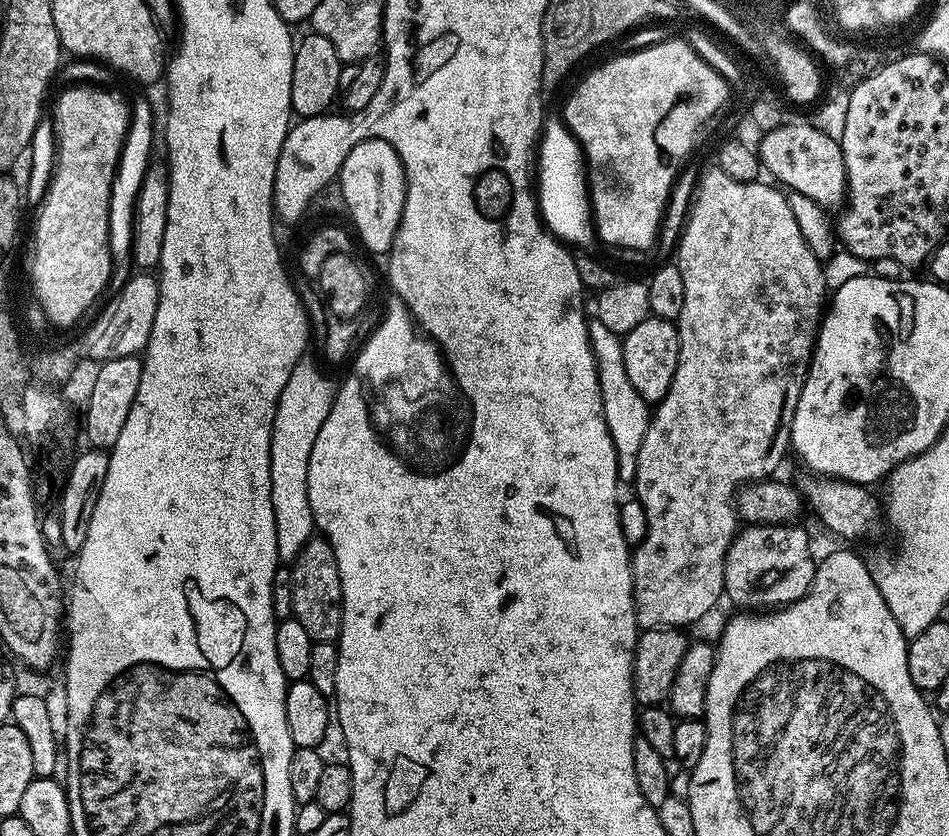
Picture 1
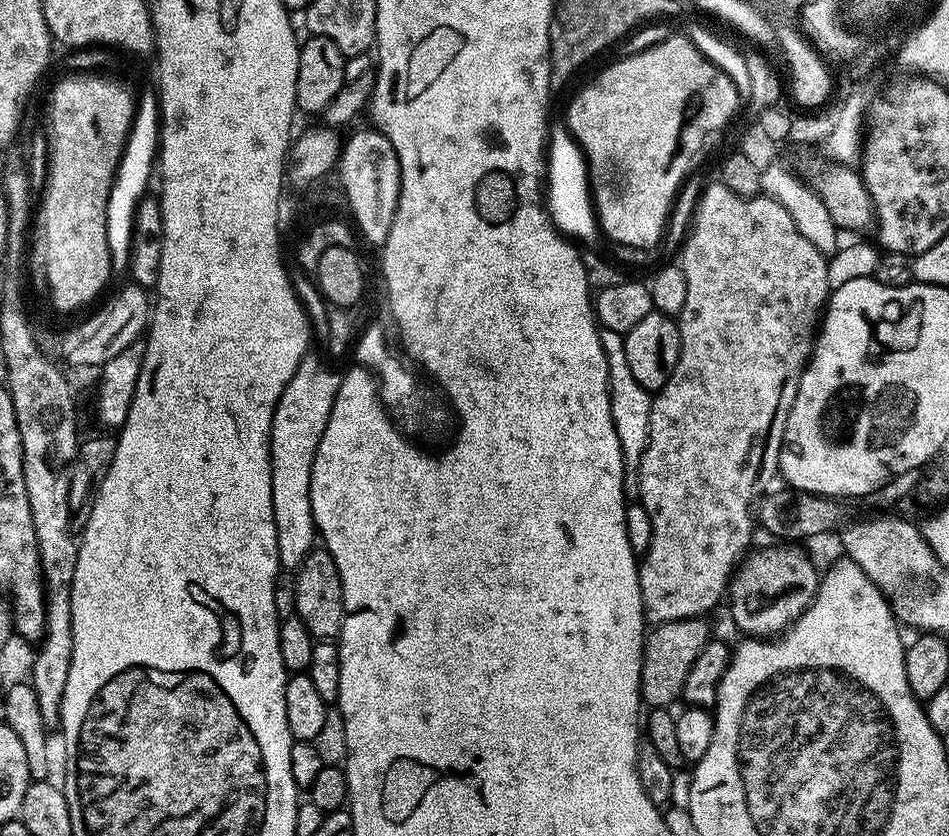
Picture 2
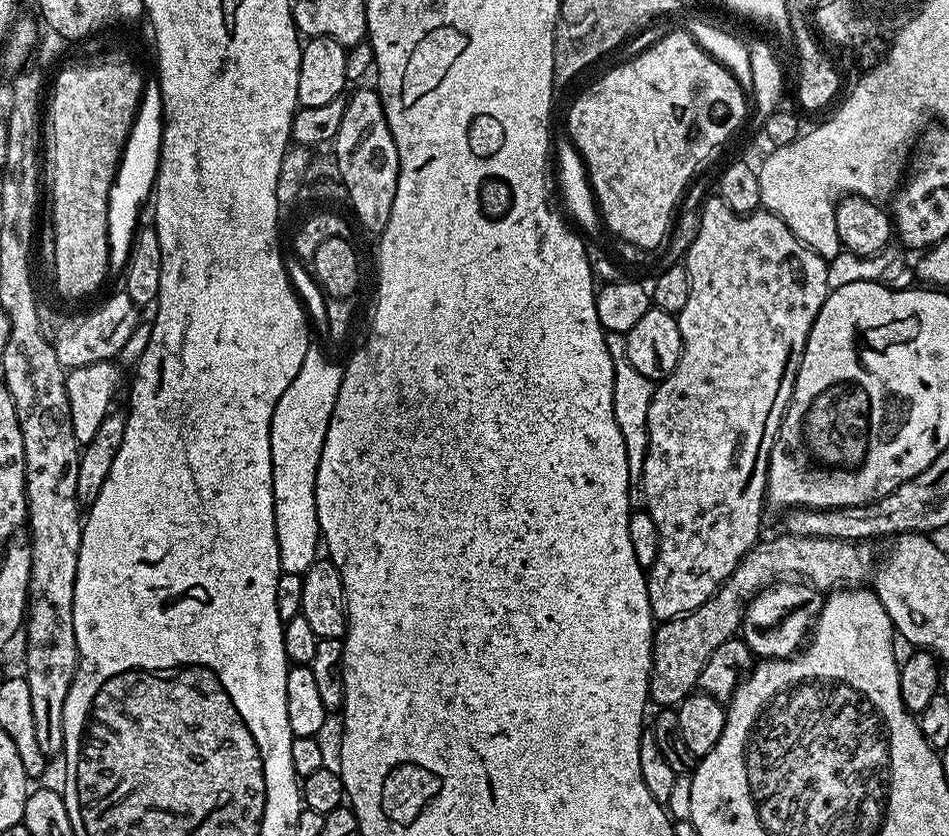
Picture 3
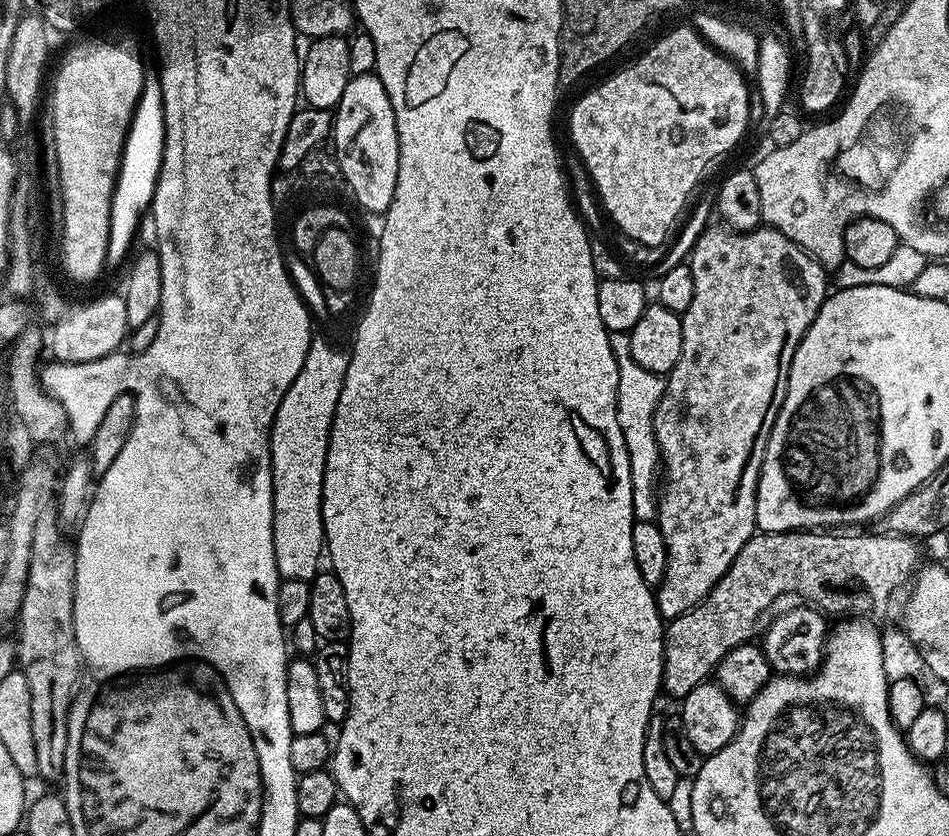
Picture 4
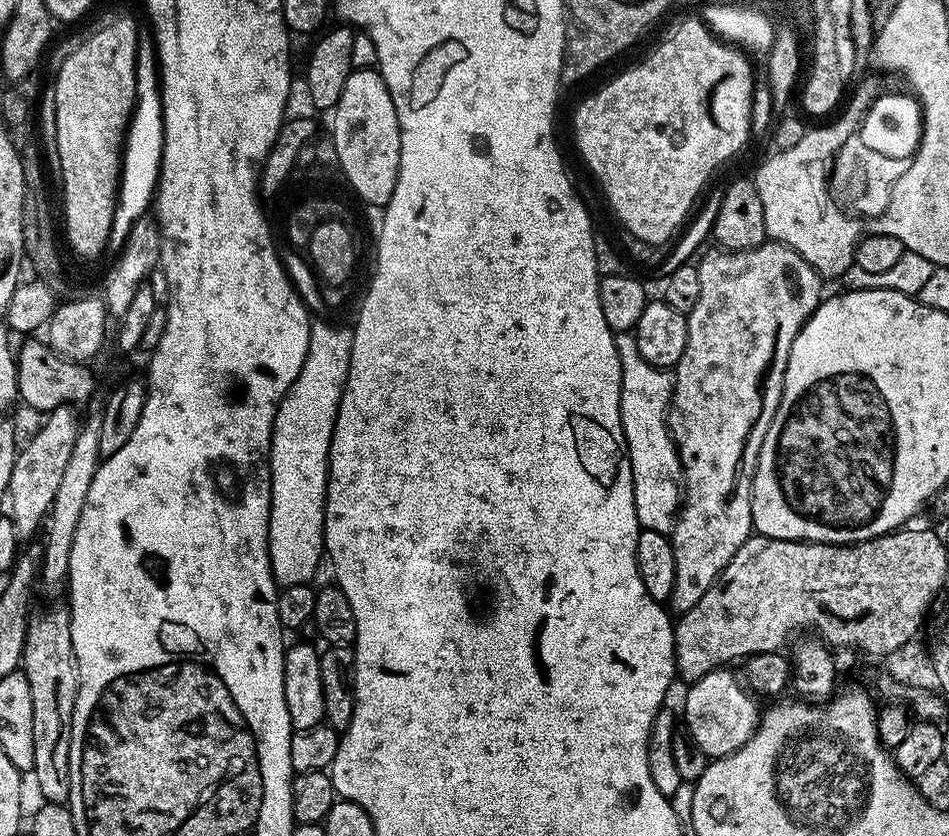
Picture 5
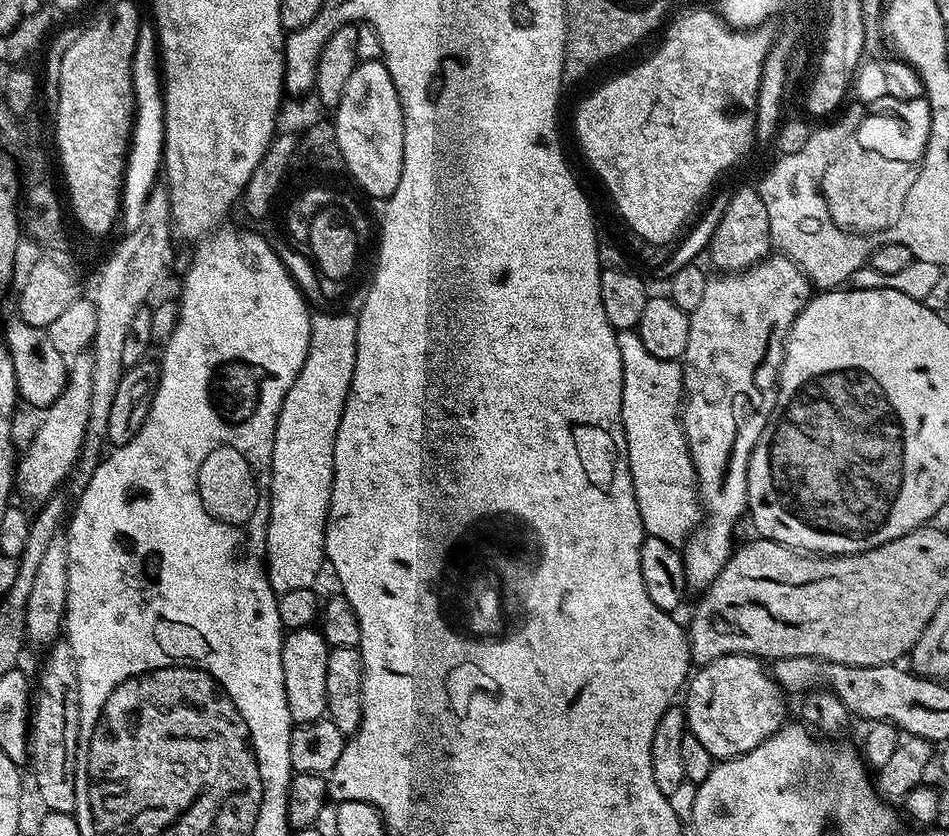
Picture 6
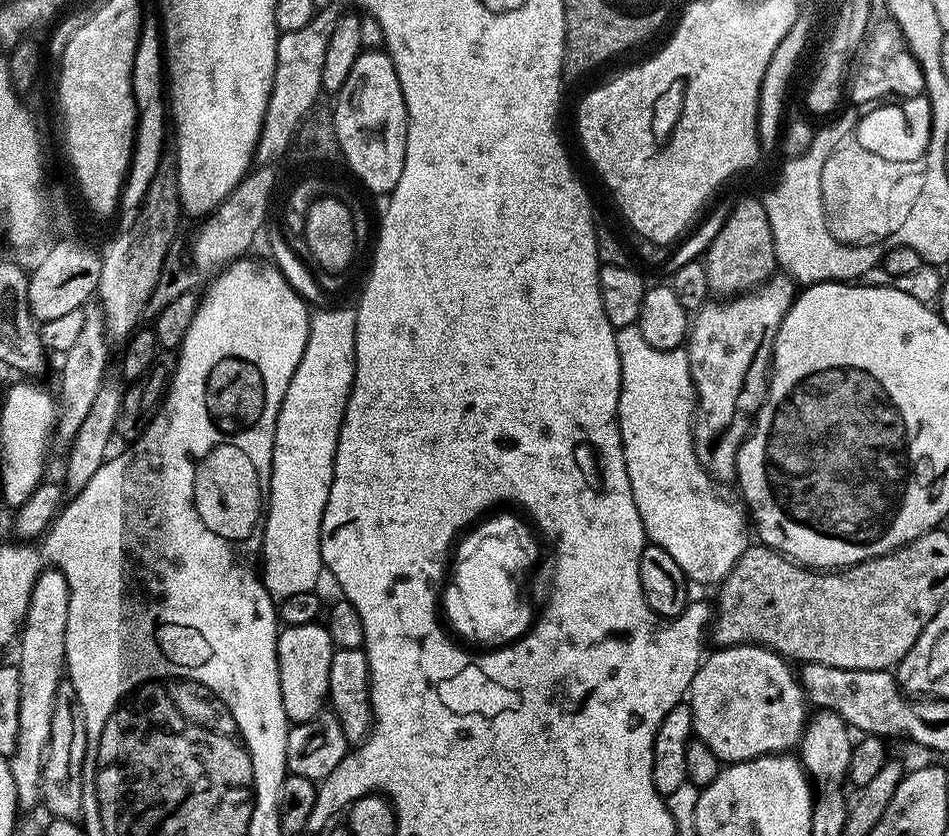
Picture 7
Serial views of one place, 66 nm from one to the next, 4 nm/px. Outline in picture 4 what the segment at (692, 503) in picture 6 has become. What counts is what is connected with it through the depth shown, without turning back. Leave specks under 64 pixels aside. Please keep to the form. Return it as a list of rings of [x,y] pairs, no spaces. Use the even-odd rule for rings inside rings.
[[[613,332],[610,346],[618,362],[618,426],[622,426],[622,438],[630,458],[630,486],[632,487],[632,514],[636,520],[656,520],[658,507],[658,473],[661,471],[660,451],[654,434],[654,410],[664,393],[665,377],[650,370],[642,370],[630,354],[630,338],[626,332]]]

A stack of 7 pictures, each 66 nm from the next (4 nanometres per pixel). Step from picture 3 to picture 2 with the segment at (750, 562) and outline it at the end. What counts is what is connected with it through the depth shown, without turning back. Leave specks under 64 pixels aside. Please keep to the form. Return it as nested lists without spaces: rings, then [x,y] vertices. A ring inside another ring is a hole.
[[[703,619],[675,620],[657,624],[645,635],[644,657],[642,658],[642,678],[640,679],[640,699],[649,709],[668,708],[675,700],[681,699],[690,666],[694,658],[707,646],[710,633]]]

